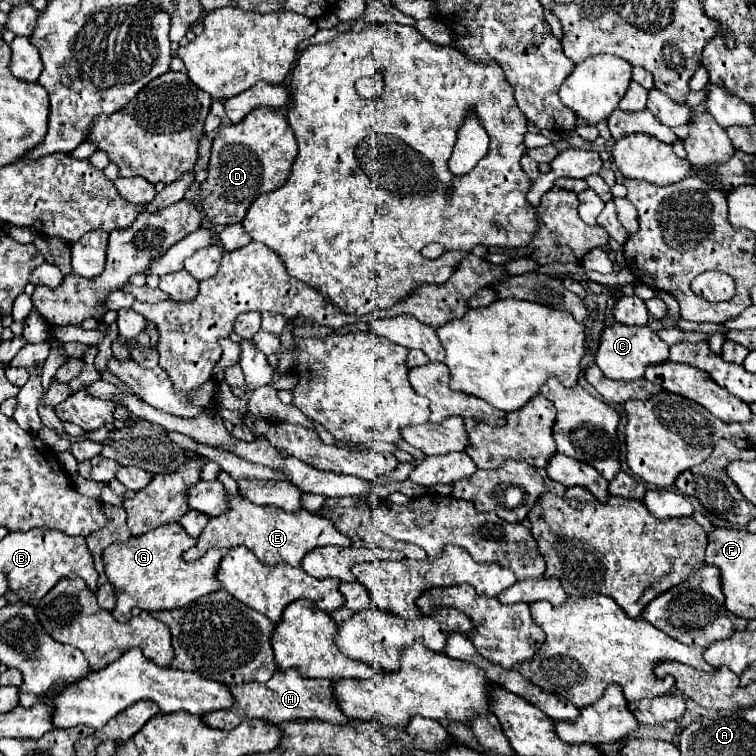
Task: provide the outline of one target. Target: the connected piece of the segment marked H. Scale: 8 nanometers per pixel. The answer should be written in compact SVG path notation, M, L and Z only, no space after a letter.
M279 670L273 674L273 678L269 682L245 682L241 686L233 686L229 688L233 694L233 708L235 710L219 710L213 714L203 714L201 720L207 726L213 728L221 728L221 730L229 730L239 726L245 718L261 718L267 720L271 724L283 724L287 720L325 720L331 724L345 724L349 718L339 710L339 706L333 700L333 692L331 692L333 682L329 680L315 680L315 678L303 678L299 674L299 670L285 670L285 674L281 674Z

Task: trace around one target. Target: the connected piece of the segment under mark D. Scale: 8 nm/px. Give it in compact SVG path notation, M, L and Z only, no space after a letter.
M259 106L239 124L219 126L211 148L211 160L207 168L209 174L207 180L199 186L201 214L213 226L241 222L257 196L273 192L283 182L287 182L295 156L297 142L283 110Z

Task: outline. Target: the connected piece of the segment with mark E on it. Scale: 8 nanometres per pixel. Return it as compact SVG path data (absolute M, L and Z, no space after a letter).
M220 471L217 478L229 494L229 510L217 518L209 518L205 530L197 538L197 544L189 548L183 554L185 562L193 562L201 558L209 548L235 548L235 546L247 546L263 564L275 566L275 564L291 564L299 566L301 558L315 546L351 546L351 540L335 530L333 522L329 518L297 510L297 514L289 514L285 510L277 510L275 506L255 506L245 498L239 498L237 482L225 471Z

